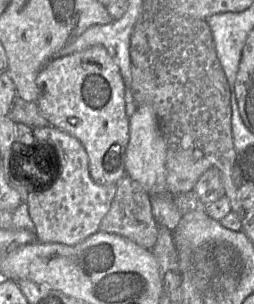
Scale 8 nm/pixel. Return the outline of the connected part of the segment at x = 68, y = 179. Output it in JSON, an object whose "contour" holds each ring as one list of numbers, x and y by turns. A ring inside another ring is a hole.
{"contour":[[53,126,34,128,32,136,34,142,31,144,44,150,43,158,47,159,49,171,58,160,58,177,49,188,45,189,48,184,46,180,32,185,30,179,24,174,20,175,24,182,22,184,30,184,36,190,29,193,26,200,29,215,35,225,36,239,41,243,76,245,100,231,100,223,111,207,117,186,99,185,92,180,86,150,75,137],[43,189,45,192,37,193]]}

